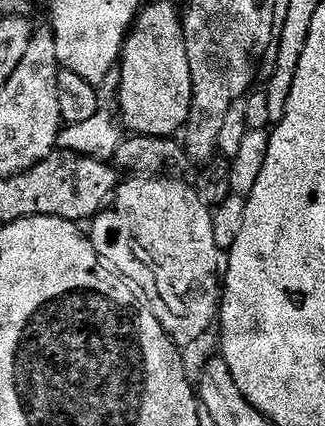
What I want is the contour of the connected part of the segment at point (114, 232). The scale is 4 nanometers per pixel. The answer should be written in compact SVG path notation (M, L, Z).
M132 177L116 189L113 201L90 223L89 229L100 258L141 292L153 316L176 344L195 342L210 326L212 329L221 301L221 252L217 240L213 240L212 211L197 196L194 185L185 183L174 178Z

